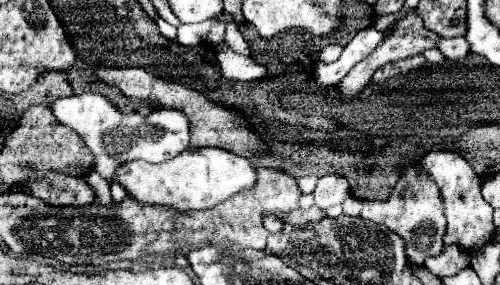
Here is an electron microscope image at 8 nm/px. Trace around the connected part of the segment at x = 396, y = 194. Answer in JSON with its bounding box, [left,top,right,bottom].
[361,160,447,266]

